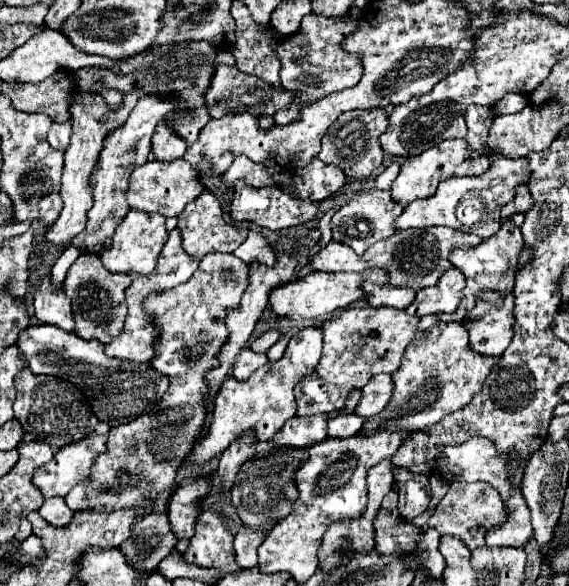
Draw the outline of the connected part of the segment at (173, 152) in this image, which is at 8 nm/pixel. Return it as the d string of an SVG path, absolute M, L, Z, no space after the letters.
M163 120L157 124L153 140L151 140L151 154L155 160L163 160L163 162L171 162L183 156L187 144L181 136L177 136L177 132Z

